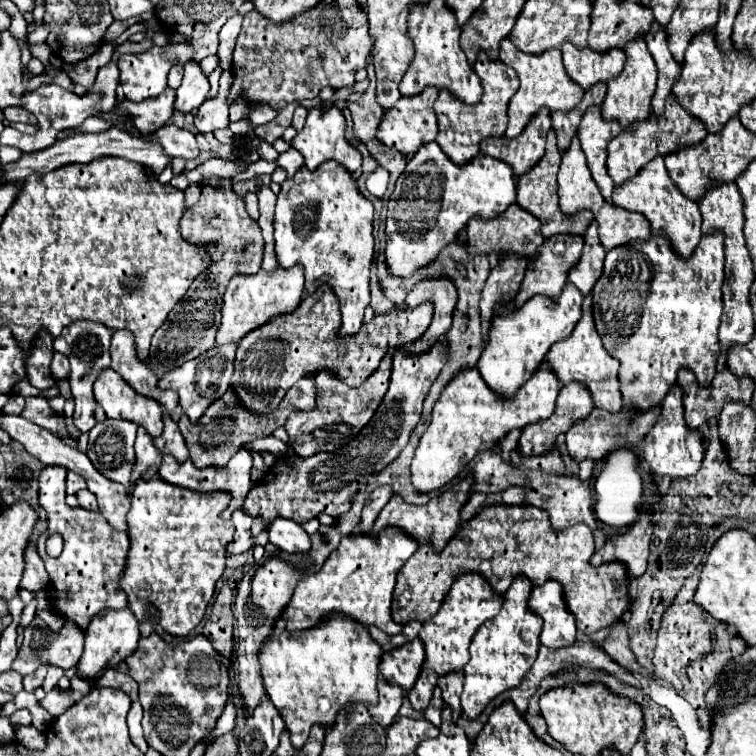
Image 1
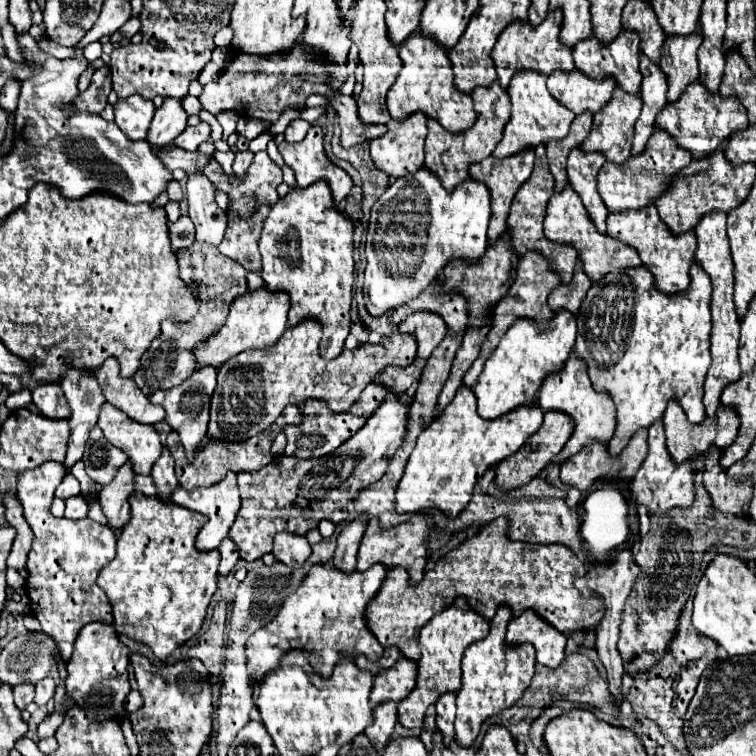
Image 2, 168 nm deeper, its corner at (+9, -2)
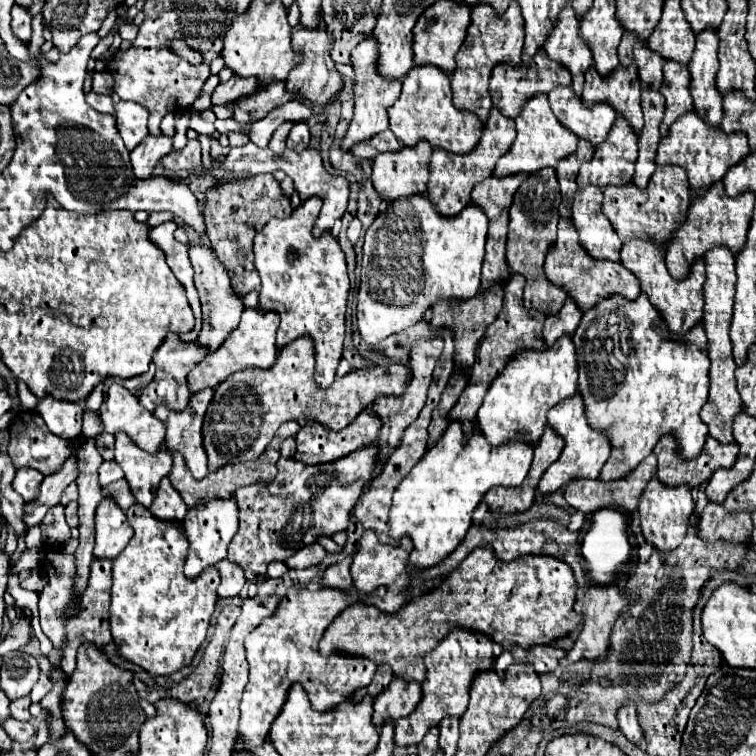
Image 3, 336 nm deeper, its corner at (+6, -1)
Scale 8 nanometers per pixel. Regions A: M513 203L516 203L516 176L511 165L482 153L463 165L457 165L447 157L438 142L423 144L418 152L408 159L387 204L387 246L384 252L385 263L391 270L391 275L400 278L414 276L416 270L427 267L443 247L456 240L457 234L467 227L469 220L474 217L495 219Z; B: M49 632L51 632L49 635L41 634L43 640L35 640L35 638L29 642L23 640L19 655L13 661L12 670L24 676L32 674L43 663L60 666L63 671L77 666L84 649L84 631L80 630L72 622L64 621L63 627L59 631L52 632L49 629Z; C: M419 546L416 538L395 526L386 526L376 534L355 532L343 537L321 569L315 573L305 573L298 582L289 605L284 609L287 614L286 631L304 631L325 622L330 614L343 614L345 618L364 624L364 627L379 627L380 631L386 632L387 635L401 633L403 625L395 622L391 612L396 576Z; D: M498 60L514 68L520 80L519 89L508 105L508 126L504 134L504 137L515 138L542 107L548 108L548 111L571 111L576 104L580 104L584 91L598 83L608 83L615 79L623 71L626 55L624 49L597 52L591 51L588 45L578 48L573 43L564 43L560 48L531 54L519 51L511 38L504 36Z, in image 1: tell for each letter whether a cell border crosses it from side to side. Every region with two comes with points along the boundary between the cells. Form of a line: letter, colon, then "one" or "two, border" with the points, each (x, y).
A: one
B: one
C: one
D: two, border (560, 48), (563, 69), (584, 90)

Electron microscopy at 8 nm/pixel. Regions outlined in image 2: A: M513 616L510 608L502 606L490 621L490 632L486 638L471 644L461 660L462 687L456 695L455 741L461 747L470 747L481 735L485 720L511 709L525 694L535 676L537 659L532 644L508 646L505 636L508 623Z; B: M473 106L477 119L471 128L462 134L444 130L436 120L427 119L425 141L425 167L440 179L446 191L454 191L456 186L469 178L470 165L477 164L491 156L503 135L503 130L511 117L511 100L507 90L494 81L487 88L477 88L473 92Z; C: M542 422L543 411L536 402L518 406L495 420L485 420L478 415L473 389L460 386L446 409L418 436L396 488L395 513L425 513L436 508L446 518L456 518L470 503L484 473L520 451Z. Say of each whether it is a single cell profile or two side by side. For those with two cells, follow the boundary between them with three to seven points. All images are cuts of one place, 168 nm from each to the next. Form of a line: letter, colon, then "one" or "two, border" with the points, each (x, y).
A: one
B: one
C: one

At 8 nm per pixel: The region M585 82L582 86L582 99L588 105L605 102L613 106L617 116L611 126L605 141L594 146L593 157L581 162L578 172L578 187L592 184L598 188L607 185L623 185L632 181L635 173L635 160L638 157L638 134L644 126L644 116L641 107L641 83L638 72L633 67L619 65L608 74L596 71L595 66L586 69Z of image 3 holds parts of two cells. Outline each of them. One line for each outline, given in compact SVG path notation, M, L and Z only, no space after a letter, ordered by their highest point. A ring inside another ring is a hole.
M619 65L608 74L596 71L595 66L586 69L582 86L582 99L588 105L605 102L613 106L639 134L644 126L641 107L641 83L633 67Z
M618 114L605 141L594 146L594 149L593 157L581 162L577 177L578 187L592 184L605 188L607 185L623 185L624 182L634 179L635 160L638 157L638 133L633 130L626 117Z

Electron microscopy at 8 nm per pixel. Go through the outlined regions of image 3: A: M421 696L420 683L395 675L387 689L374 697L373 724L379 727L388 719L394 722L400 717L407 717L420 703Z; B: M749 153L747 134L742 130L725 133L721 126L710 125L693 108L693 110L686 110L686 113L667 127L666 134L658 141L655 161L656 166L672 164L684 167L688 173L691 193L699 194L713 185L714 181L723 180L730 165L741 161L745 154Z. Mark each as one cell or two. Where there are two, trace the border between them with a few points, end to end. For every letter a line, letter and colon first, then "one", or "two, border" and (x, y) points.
A: one
B: one

